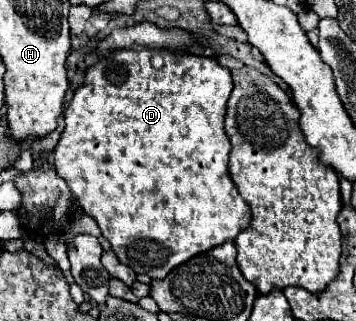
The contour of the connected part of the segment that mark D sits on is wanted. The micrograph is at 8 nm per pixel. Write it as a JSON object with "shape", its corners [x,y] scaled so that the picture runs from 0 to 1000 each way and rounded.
{"shape":[[[329,153],[323,165],[278,184],[267,202],[244,215],[233,265],[205,290],[205,308],[183,346],[183,402],[149,470],[160,545],[183,558],[199,601],[222,626],[228,651],[272,688],[289,738],[312,757],[312,776],[323,782],[329,807],[346,826],[362,826],[379,850],[413,850],[424,869],[463,869],[486,832],[520,819],[525,807],[559,788],[598,776],[615,757],[654,751],[671,732],[671,720],[699,701],[705,688],[699,639],[654,583],[654,564],[638,533],[638,483],[649,445],[626,402],[626,364],[649,277],[654,277],[649,227],[643,215],[621,209],[604,178],[565,178],[508,159],[435,156],[424,165],[424,153]]]}

